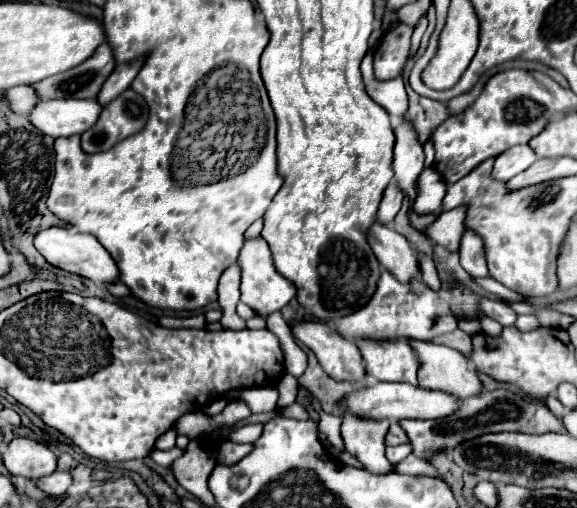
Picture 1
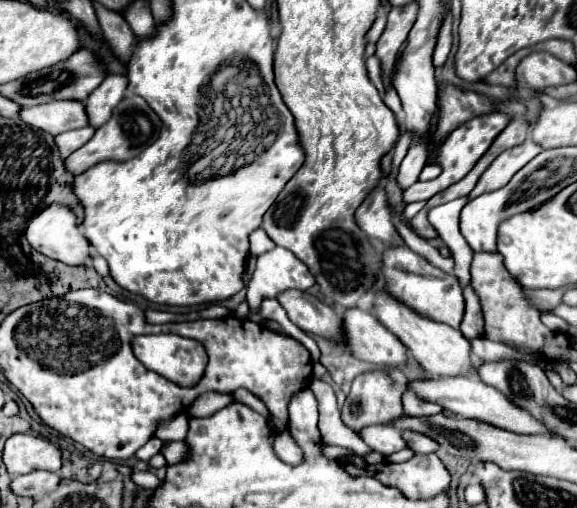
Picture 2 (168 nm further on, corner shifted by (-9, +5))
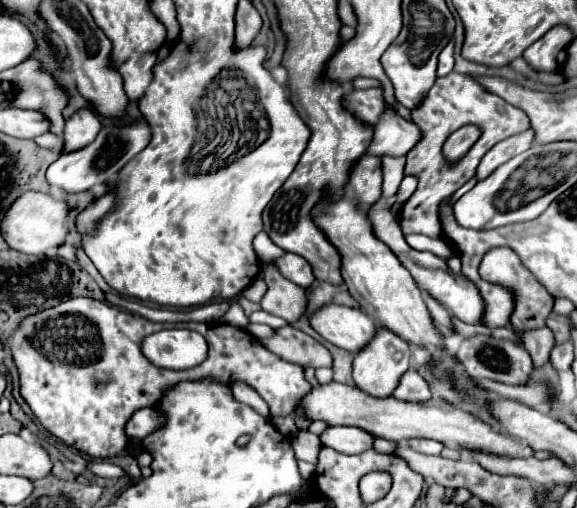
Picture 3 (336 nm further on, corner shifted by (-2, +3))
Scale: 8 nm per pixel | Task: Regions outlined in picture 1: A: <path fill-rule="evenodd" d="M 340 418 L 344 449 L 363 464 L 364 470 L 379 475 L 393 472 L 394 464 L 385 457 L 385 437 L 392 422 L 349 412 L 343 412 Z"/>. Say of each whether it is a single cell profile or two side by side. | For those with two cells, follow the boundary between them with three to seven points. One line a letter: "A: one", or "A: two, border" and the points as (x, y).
A: one

